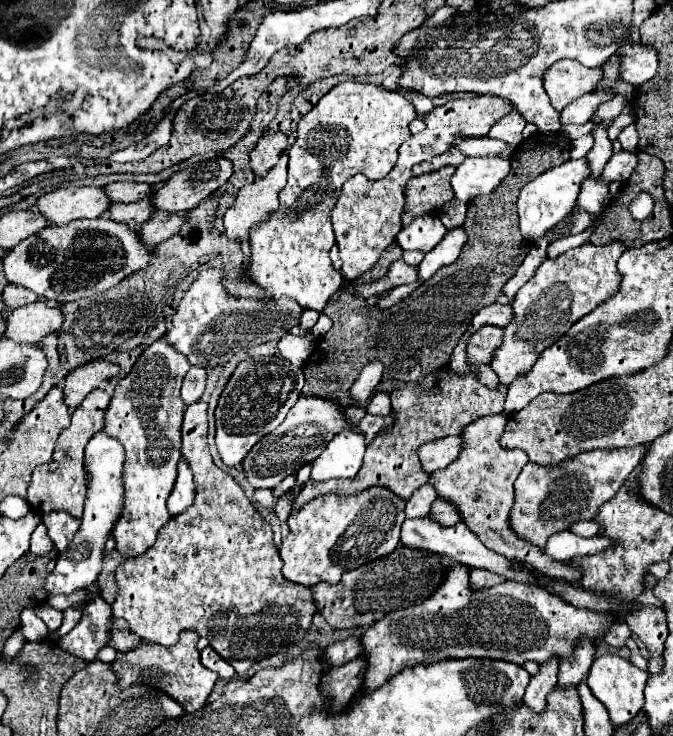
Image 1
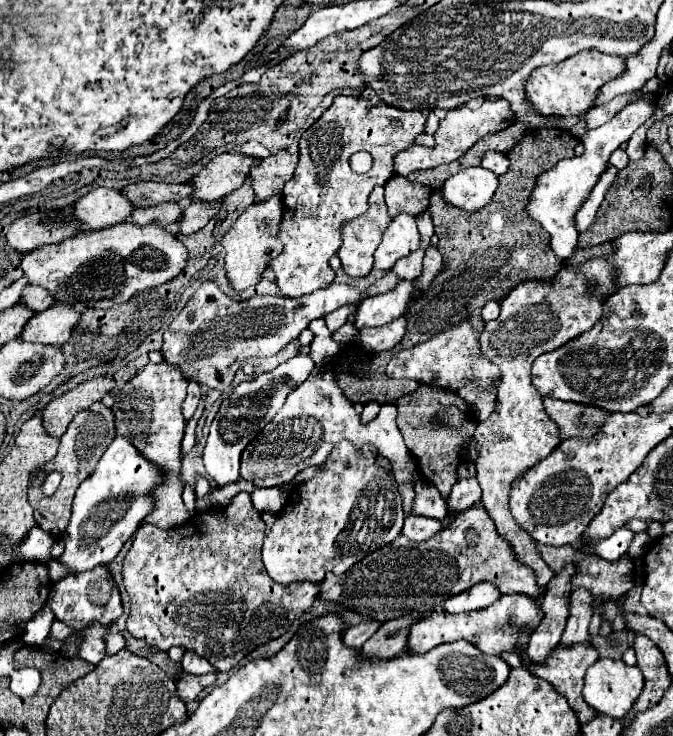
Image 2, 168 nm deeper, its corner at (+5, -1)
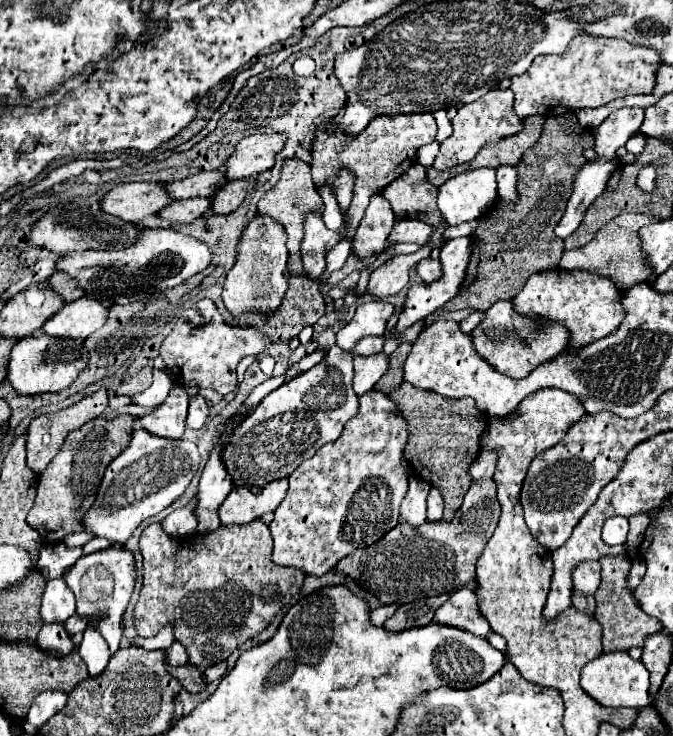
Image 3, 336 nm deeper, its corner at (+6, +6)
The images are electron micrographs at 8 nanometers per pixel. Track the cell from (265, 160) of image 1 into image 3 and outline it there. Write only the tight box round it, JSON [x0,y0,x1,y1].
[258,159,322,275]

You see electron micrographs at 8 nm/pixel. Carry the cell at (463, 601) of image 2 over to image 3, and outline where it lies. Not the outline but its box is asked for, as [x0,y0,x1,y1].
[434,589,490,637]

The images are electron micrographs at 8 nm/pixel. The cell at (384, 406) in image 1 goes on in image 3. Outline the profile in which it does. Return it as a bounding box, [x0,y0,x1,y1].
[270,391,410,575]

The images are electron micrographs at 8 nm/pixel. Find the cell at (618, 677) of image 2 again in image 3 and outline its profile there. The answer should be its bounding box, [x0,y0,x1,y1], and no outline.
[580,651,650,709]

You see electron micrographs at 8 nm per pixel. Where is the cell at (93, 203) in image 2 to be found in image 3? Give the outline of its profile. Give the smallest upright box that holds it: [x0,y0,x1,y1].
[102,183,174,223]

